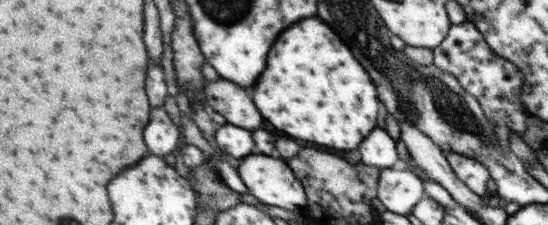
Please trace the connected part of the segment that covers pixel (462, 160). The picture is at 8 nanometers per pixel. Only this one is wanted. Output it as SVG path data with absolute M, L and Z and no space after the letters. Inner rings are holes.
M453 151L446 155L461 182L464 182L475 194L481 197L483 192L487 190L487 182L489 182L489 172L487 172L484 163Z

